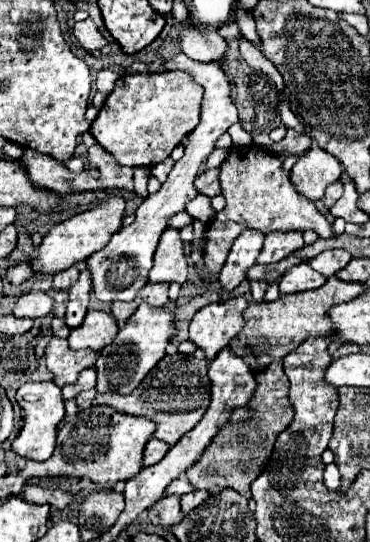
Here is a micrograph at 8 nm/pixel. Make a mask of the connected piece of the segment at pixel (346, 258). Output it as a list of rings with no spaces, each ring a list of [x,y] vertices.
[[[332,249],[332,251],[324,251],[318,257],[314,257],[310,261],[310,265],[322,273],[324,277],[332,277],[336,275],[340,269],[344,269],[350,263],[350,253],[346,249]]]

